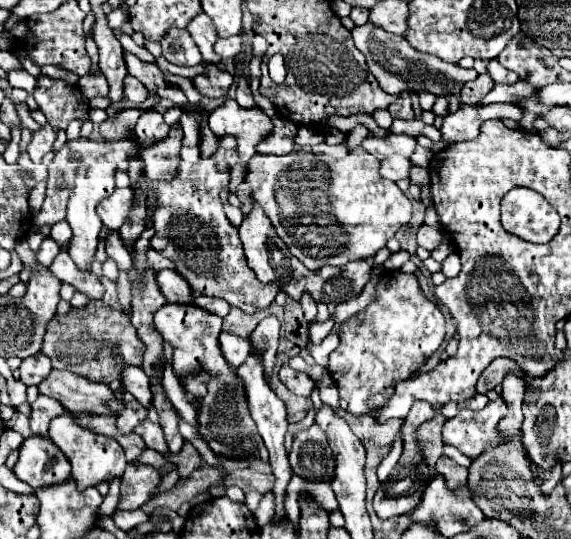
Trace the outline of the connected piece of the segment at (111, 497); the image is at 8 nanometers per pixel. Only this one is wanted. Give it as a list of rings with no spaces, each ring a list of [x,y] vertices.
[[[114,478],[114,480],[110,482],[110,494],[104,498],[104,502],[102,502],[102,506],[100,506],[100,512],[102,512],[102,514],[114,514],[116,504],[118,504],[118,488],[120,488],[120,480]]]

